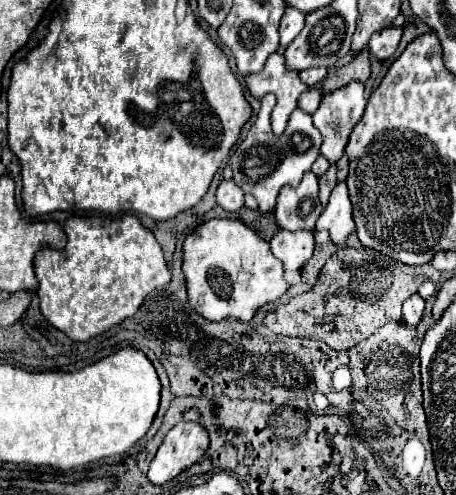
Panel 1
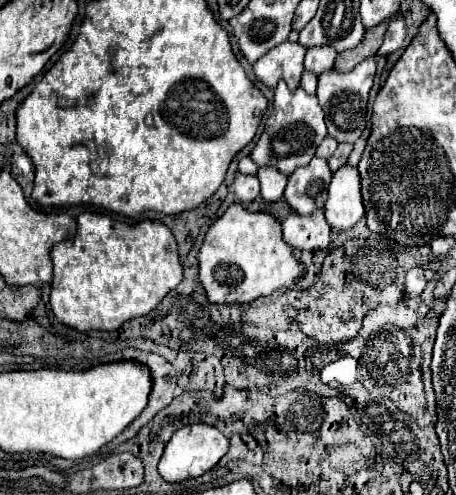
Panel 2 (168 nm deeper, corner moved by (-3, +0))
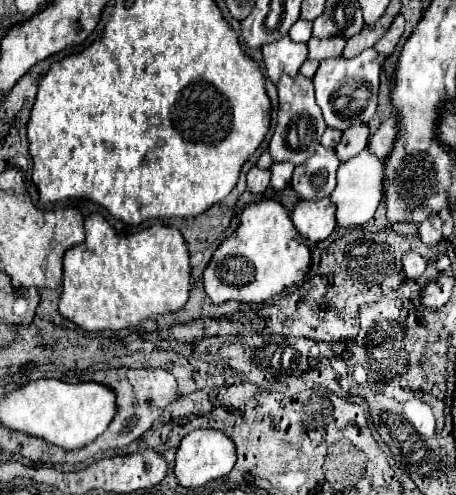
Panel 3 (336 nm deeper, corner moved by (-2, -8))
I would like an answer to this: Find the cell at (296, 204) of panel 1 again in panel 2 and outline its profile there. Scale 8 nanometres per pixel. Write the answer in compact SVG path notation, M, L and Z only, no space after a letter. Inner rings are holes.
M313 158L307 166L291 174L283 198L287 200L293 212L309 216L325 206L329 182L331 182L331 172L327 160Z

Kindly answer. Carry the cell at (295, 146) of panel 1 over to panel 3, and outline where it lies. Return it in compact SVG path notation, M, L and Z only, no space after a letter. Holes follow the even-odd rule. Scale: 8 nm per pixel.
M302 74L298 76L282 76L278 82L278 96L280 96L280 108L276 118L276 130L270 140L270 154L274 162L292 162L292 164L304 164L318 148L320 138L326 130L326 122L322 118L322 112L314 100L314 86L312 80L306 80Z

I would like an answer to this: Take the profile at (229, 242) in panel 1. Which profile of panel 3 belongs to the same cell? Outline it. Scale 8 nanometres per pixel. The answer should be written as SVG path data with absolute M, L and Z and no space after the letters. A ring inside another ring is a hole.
M260 200L244 208L240 226L214 252L206 272L204 288L214 304L238 300L244 304L264 302L286 286L304 280L310 266L310 242L298 236L290 212L278 200Z

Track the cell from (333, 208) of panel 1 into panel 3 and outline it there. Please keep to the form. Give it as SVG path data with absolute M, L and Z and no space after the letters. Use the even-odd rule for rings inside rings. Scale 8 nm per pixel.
M366 148L358 156L342 162L338 168L338 184L336 190L332 192L332 202L338 208L336 210L338 226L356 226L372 220L380 200L384 198L382 184L384 184L384 160L378 158L372 150Z

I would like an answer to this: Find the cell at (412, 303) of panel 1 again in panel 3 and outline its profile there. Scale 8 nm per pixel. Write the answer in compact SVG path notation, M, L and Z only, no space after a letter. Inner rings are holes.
M408 250L408 252L404 252L402 266L404 266L404 274L406 274L408 278L420 278L420 274L422 274L424 268L426 268L426 258L420 256L420 254L414 252L414 250Z

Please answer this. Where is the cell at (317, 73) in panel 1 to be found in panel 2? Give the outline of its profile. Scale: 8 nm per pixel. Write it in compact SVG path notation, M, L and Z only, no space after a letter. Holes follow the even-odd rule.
M327 46L327 48L309 48L307 54L305 54L305 70L319 76L319 72L325 72L327 68L333 68L335 56L337 56L337 52L331 46Z

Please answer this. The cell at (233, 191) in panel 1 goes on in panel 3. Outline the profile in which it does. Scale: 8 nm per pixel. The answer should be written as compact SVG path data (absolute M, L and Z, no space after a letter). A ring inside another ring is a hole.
M254 166L248 172L248 190L252 192L264 192L270 184L270 168L258 168Z

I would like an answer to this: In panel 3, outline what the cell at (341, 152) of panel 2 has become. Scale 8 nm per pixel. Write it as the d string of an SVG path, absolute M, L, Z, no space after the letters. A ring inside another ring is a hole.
M354 124L354 128L346 128L346 132L342 132L340 142L336 144L338 158L348 160L348 158L356 156L358 152L362 152L368 146L368 138L370 138L368 124Z

